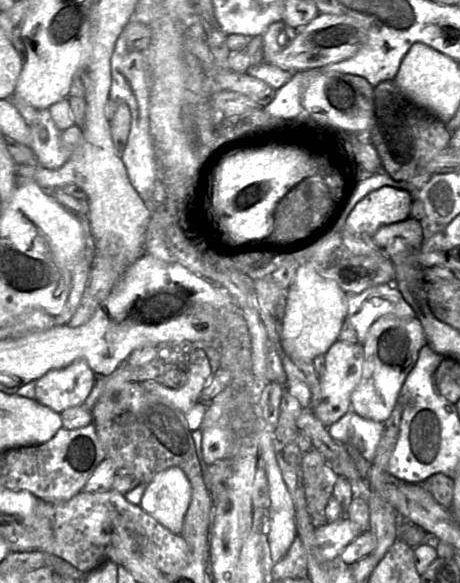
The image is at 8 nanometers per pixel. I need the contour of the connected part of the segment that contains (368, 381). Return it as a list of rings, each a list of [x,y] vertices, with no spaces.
[[[385,315],[377,319],[369,328],[362,344],[362,373],[351,393],[351,410],[364,419],[384,423],[398,400],[406,376],[415,365],[419,350],[425,345],[425,333],[416,318],[401,319]]]

